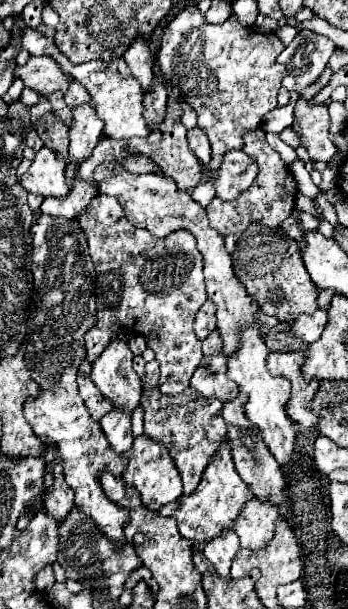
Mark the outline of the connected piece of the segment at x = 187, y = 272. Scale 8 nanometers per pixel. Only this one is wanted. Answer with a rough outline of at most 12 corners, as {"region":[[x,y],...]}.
{"region":[[115,197],[77,214],[97,326],[141,334],[189,388],[207,300],[193,234],[155,238]]}

